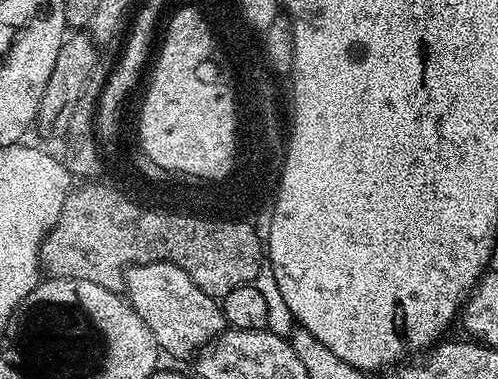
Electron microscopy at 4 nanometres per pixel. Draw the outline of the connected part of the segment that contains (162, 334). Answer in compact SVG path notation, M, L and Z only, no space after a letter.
M151 261L129 265L122 278L122 285L125 290L128 288L128 304L134 307L147 333L154 335L156 344L167 356L169 353L172 357L191 358L226 328L221 302L206 295L206 291L202 291L198 283L194 283L194 279L190 279L190 275L186 275L186 271L174 263Z

